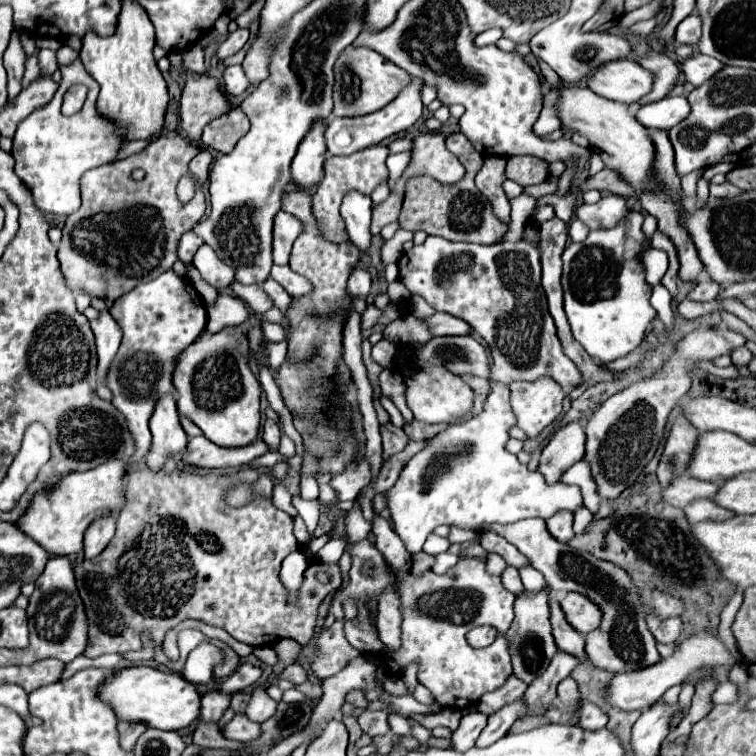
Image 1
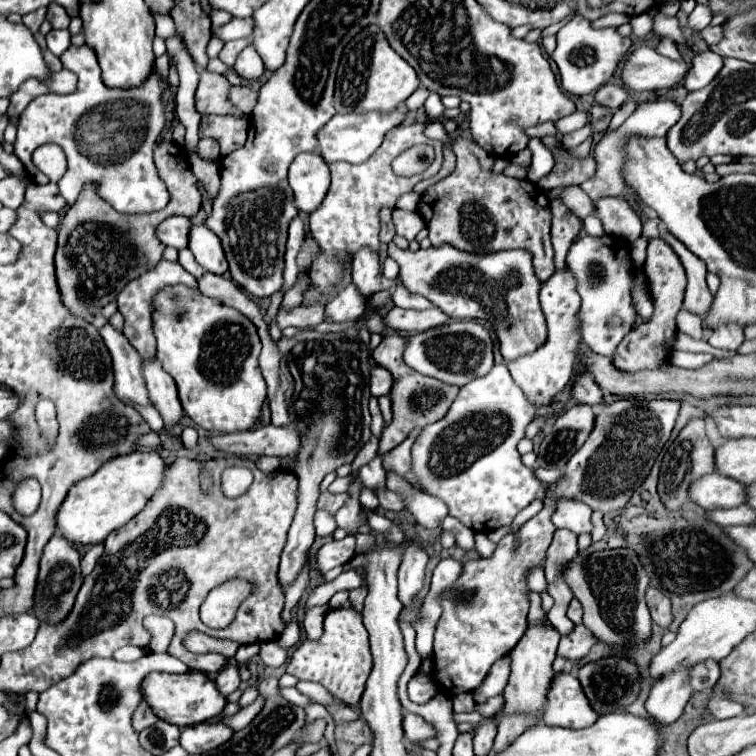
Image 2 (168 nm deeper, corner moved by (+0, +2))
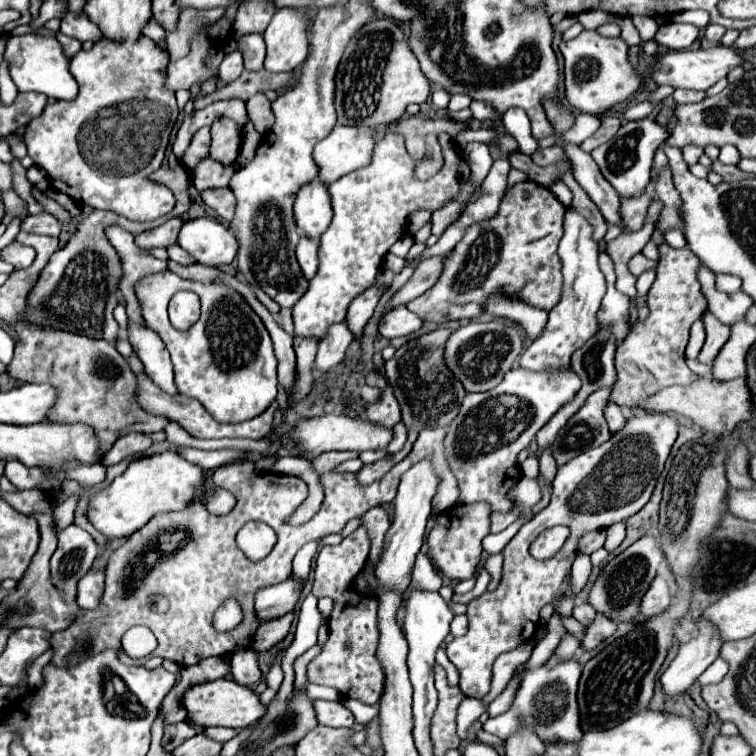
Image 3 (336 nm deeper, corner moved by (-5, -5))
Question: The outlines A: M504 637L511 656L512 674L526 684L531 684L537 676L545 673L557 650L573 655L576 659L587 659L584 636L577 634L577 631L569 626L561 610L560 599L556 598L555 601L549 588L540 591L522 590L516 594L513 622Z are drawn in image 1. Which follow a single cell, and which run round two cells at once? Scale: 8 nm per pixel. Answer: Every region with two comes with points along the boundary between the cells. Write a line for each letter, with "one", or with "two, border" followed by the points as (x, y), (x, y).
A: two, border (552, 598), (548, 603), (549, 622), (557, 649)

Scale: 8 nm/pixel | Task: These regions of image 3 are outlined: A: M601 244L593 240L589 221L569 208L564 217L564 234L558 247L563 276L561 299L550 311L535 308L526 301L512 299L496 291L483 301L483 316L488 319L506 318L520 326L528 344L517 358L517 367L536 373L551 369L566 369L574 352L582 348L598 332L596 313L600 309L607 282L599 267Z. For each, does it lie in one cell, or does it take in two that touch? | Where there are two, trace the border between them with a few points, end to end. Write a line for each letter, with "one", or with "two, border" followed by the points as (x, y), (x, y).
A: two, border (549, 311), (541, 334), (533, 341), (528, 342)

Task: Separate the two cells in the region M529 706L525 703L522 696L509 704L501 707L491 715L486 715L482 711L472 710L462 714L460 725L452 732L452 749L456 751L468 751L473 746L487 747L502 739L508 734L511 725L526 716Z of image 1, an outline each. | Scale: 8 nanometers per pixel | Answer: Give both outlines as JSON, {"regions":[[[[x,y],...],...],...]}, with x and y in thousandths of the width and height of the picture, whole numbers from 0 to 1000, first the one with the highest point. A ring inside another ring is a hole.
{"regions":[[[[693,921],[664,934],[663,939],[646,948],[646,955],[639,967],[636,967],[636,971],[634,971],[634,976],[628,980],[628,987],[644,988],[656,983],[668,971],[672,971],[672,964],[684,951],[696,947],[698,942],[700,934],[696,933]]],[[[624,939],[616,944],[611,944],[608,959],[598,968],[597,981],[598,991],[603,993],[619,993],[628,987],[628,980],[634,976],[634,971],[646,955],[646,948],[638,940]]]]}

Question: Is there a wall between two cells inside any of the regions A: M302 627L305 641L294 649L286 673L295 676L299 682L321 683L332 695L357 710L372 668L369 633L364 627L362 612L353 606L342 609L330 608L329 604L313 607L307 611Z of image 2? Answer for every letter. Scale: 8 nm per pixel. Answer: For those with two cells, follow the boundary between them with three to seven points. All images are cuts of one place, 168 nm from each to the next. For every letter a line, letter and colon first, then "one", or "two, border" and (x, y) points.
A: two, border (329, 607), (324, 614), (321, 636), (315, 640), (305, 640)

